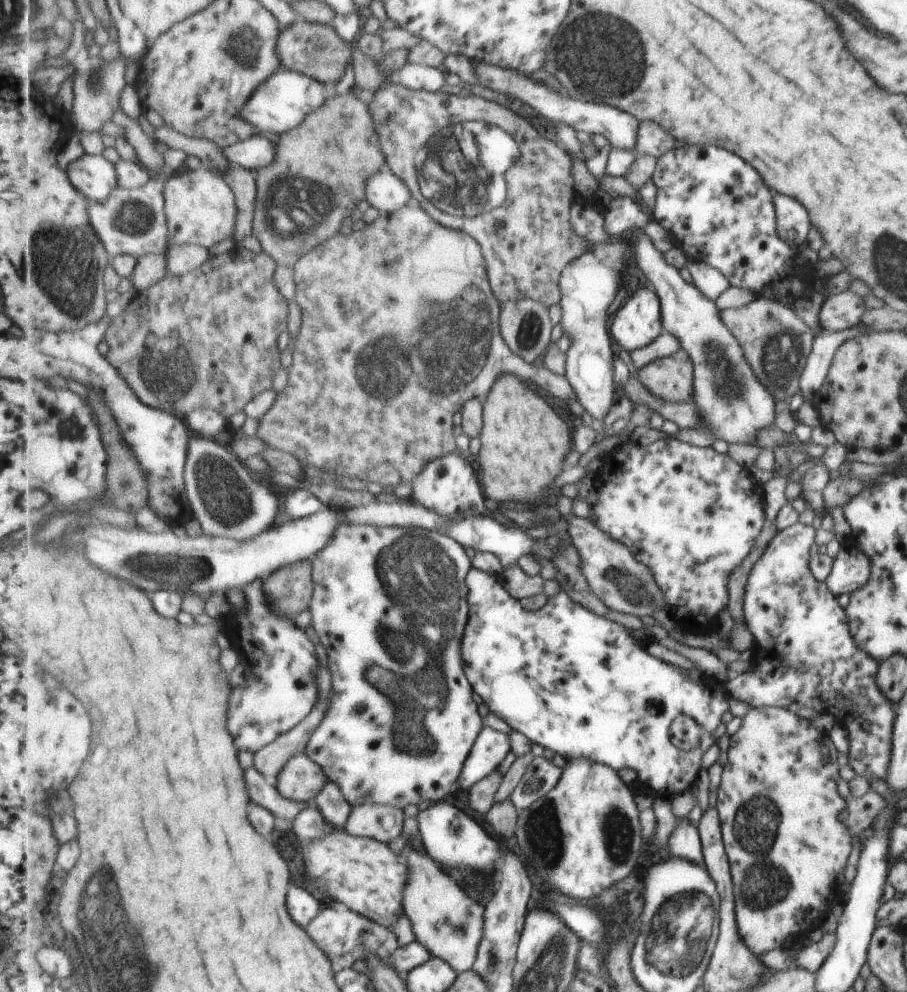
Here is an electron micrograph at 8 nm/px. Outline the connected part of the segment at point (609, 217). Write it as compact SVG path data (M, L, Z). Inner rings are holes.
M616 196L604 212L606 232L611 237L631 232L631 228L645 228L649 222L648 214L629 196Z

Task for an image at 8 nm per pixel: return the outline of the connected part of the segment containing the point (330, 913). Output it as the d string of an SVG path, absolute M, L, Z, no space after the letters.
M328 901L328 907L322 909L314 920L315 922L311 922L311 926L307 928L307 932L315 938L319 946L323 946L323 952L331 958L335 966L335 972L351 969L357 960L367 962L370 955L388 960L393 958L399 948L397 936L390 928L364 917L339 901Z

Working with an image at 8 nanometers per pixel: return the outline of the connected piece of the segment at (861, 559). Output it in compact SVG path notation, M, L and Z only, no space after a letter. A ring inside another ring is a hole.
M842 544L834 559L831 570L824 580L831 594L851 594L861 588L870 575L869 559L859 550L847 550Z

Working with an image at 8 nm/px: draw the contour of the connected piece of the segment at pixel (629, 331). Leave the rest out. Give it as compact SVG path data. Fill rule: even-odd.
M633 288L627 302L616 312L611 325L611 334L617 344L622 346L629 354L637 349L649 346L663 332L661 322L661 302L655 291L647 288Z

